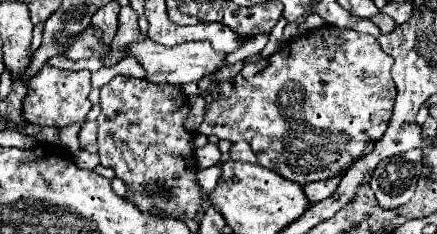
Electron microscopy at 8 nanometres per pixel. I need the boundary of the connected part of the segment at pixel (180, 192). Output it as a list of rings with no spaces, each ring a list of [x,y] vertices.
[[[117,75],[101,88],[101,114],[97,118],[101,164],[115,170],[129,186],[129,200],[143,212],[171,218],[195,218],[201,206],[191,134],[183,128],[187,114],[187,98],[175,85],[152,84]]]

